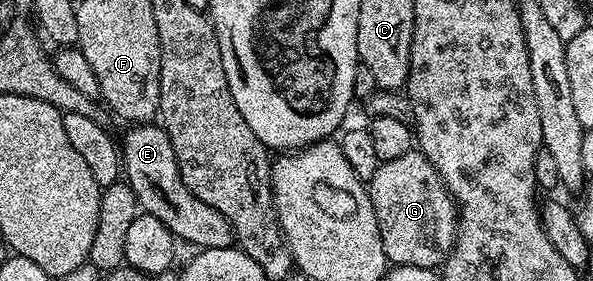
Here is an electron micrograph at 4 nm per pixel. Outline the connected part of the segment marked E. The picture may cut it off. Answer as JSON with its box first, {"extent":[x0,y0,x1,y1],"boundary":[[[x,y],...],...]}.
{"extent":[121,122,235,250],"boundary":[[[155,122],[136,124],[128,129],[123,140],[121,138],[121,168],[125,173],[126,183],[130,184],[133,194],[139,199],[140,209],[153,214],[153,218],[161,218],[161,222],[165,222],[165,226],[169,226],[169,230],[175,235],[176,241],[196,244],[196,249],[218,250],[234,245],[235,232],[229,226],[225,214],[213,210],[213,206],[205,206],[205,202],[201,202],[201,198],[197,198],[189,190],[189,186],[185,186],[173,154],[173,142],[169,142],[167,131]]]}

